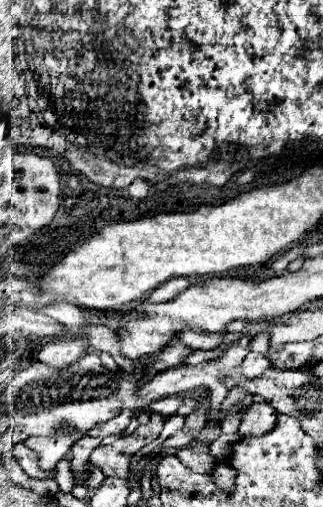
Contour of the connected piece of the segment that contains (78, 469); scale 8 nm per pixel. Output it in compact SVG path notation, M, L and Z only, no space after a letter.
M82 437L72 445L72 475L74 479L86 479L88 477L88 467L90 467L90 453L100 445L100 439L92 437Z

